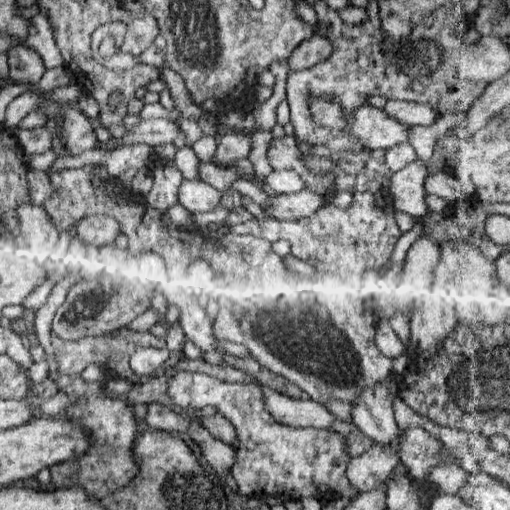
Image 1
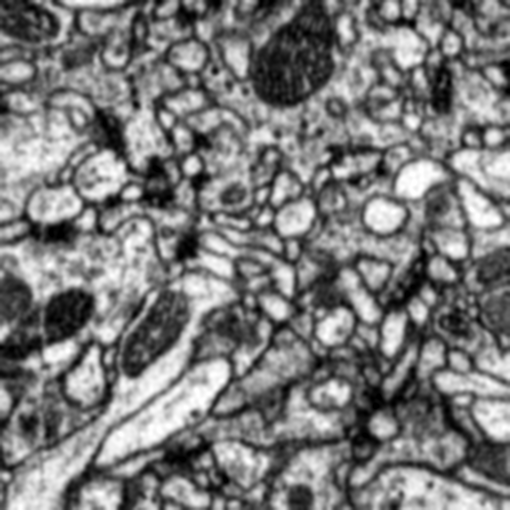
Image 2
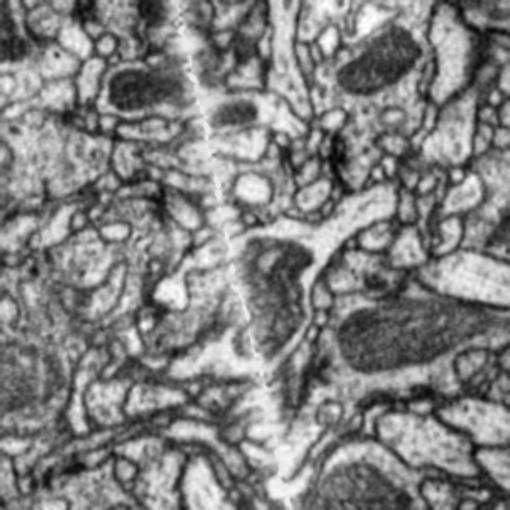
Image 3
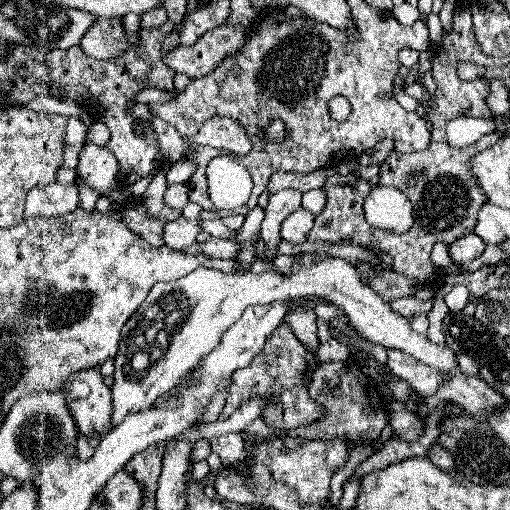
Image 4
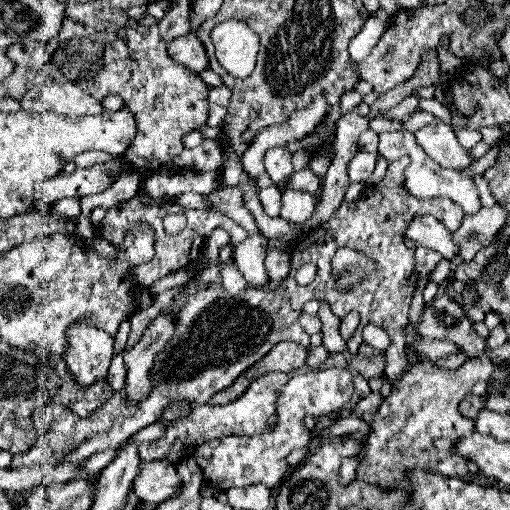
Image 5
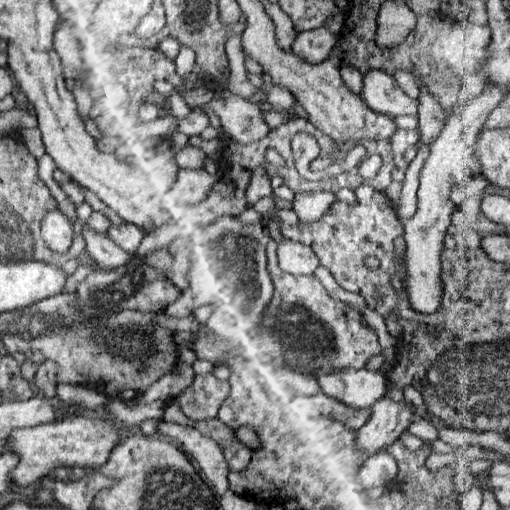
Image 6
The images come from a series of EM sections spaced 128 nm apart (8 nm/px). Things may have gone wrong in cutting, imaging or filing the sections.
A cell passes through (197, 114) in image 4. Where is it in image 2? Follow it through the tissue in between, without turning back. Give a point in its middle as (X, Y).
(296, 67)

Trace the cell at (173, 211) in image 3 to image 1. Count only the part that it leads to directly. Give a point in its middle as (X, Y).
(297, 206)

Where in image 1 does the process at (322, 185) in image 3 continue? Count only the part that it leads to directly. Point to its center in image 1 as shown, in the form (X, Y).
(197, 197)

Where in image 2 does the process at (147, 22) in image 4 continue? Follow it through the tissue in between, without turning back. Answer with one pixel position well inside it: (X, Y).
(169, 5)

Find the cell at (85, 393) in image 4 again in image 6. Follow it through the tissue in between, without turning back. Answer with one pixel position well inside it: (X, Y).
(424, 233)

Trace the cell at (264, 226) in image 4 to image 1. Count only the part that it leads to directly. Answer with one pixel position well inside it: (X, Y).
(233, 146)

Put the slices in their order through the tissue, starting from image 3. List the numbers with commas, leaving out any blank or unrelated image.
3, 6, 1, 5, 2, 4

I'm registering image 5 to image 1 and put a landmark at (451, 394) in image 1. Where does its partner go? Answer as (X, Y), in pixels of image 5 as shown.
(65, 394)

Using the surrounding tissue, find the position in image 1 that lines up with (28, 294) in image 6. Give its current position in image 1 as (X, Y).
(31, 285)

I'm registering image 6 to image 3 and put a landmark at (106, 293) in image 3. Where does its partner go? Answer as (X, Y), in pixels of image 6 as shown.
(397, 294)

